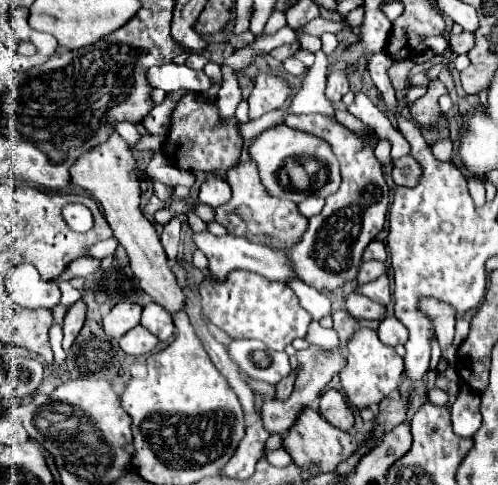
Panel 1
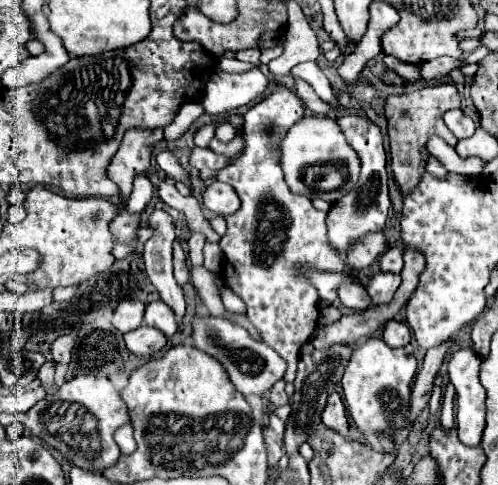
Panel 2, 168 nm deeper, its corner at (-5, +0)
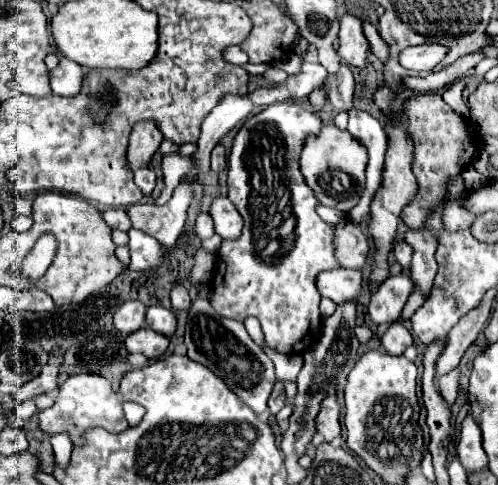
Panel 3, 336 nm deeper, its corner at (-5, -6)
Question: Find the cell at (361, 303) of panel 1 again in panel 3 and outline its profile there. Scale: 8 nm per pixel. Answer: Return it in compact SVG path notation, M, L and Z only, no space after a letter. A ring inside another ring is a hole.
M338 267L336 271L322 271L316 277L316 287L322 297L332 299L334 303L346 303L358 297L362 287L362 273L344 267Z

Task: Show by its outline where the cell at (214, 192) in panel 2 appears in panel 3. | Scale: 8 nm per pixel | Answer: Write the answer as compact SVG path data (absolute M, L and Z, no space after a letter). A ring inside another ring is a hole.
M218 197L212 207L210 207L210 215L214 219L214 231L222 237L222 239L238 239L240 231L242 231L242 217L236 211L236 207L232 205L230 199L226 197Z

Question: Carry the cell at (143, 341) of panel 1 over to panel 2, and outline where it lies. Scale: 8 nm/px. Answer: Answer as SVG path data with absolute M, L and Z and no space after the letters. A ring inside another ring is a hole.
M144 323L138 329L126 333L124 341L126 341L128 351L134 353L134 355L138 355L138 357L154 357L166 345L164 333L160 333L154 327L148 327Z

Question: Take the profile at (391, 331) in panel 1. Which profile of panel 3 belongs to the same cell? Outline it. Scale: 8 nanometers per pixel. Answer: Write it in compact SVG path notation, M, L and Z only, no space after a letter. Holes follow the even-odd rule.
M392 323L380 337L382 347L390 355L402 355L406 347L412 345L412 335L402 323Z

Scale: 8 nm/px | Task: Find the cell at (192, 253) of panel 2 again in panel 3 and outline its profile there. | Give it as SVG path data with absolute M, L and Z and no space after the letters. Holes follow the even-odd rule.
M202 213L202 215L198 215L194 233L196 233L200 239L208 239L208 237L214 233L214 227L212 227L212 217L210 217L210 213Z

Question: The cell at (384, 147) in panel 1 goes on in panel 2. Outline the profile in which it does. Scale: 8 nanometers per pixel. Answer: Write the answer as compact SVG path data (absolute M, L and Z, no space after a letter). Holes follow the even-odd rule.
M438 57L438 59L432 59L424 65L420 65L420 75L424 81L432 81L432 79L440 79L444 77L446 73L450 73L452 69L462 68L468 65L462 59L455 59L454 57Z

